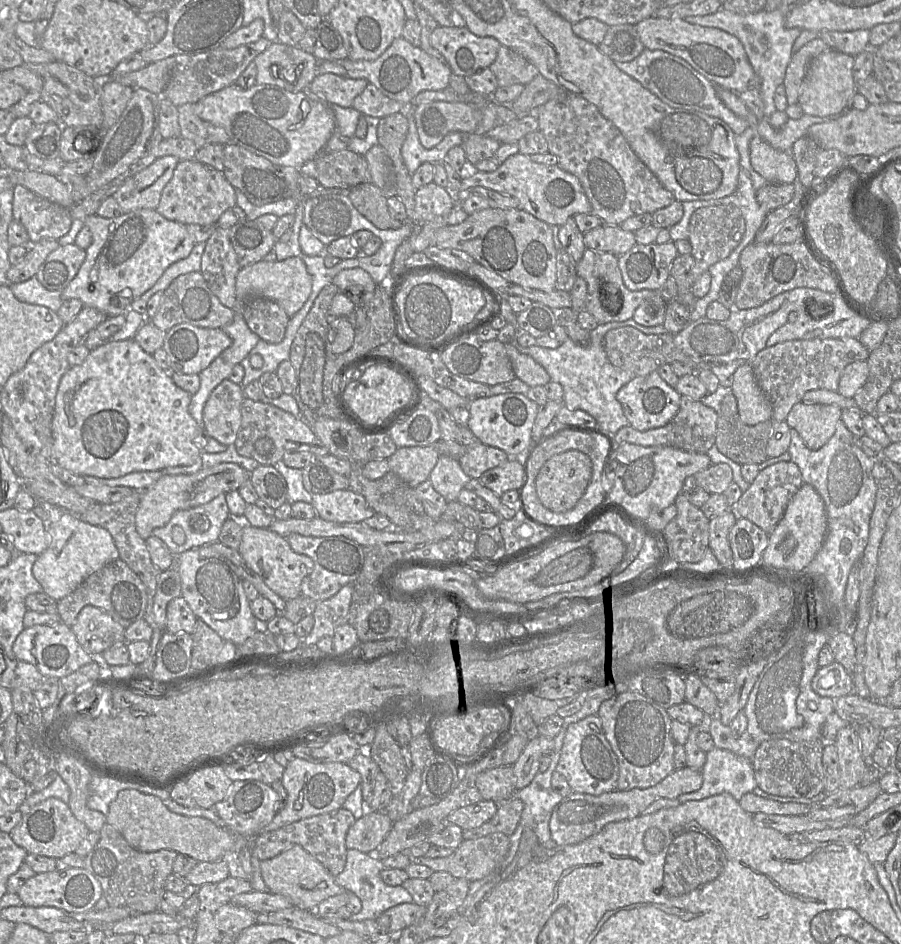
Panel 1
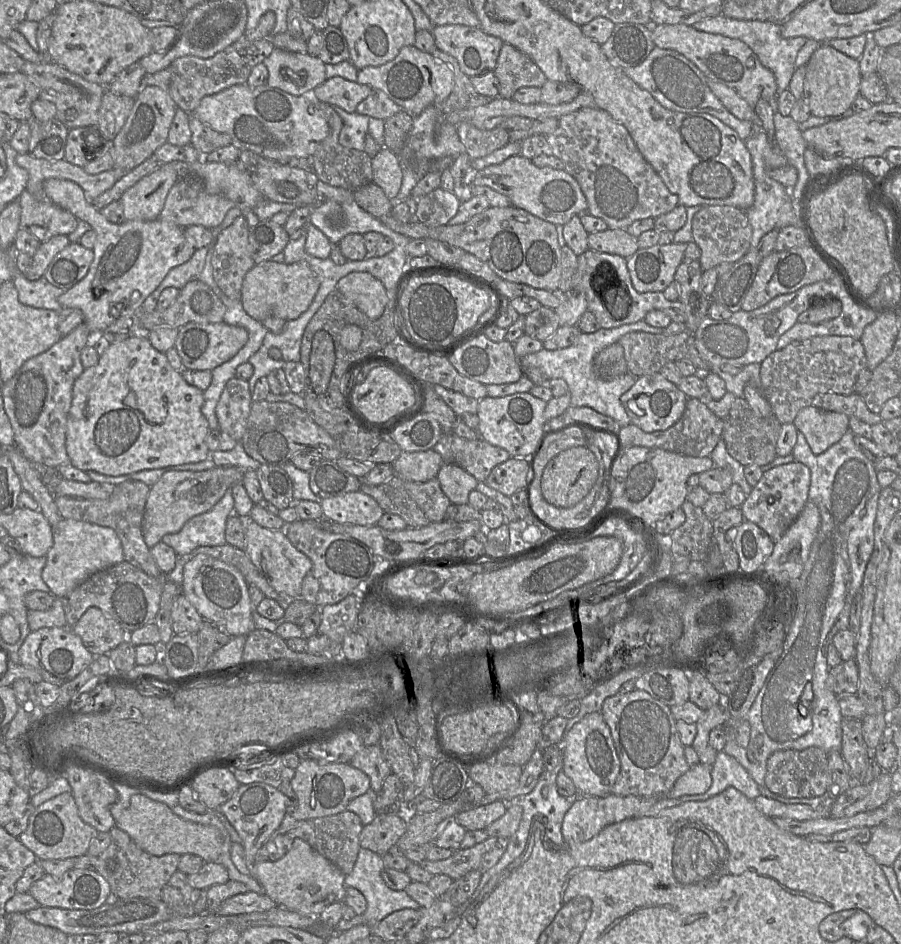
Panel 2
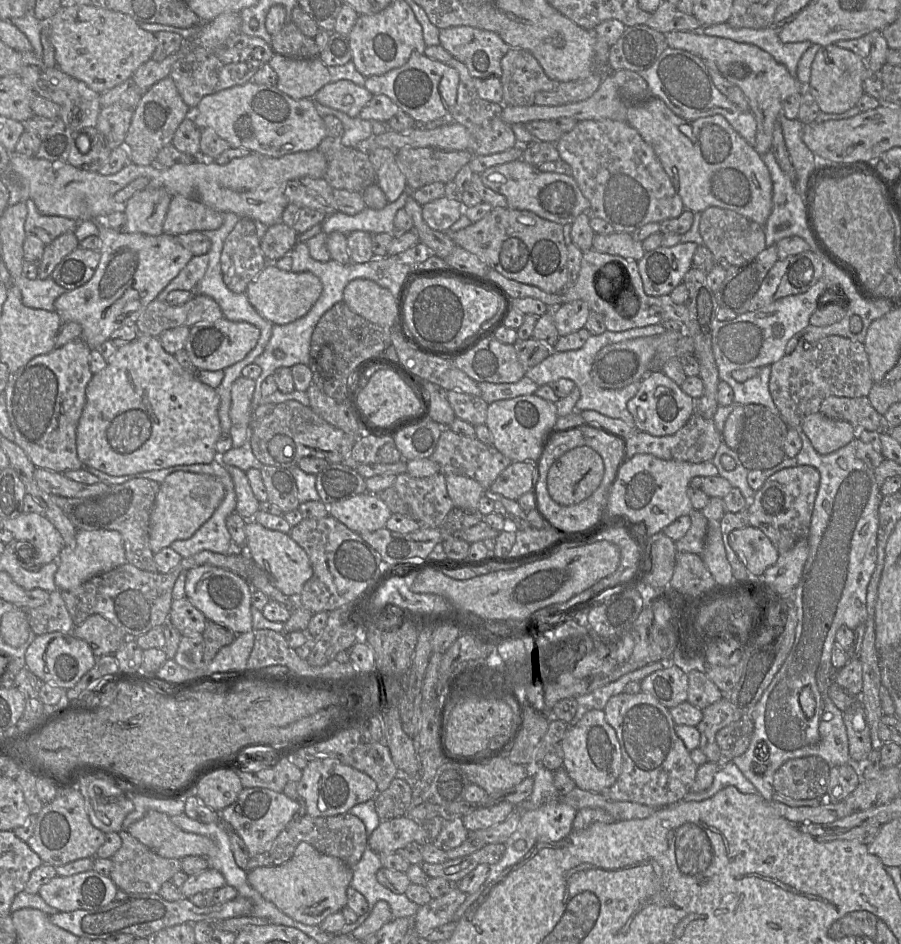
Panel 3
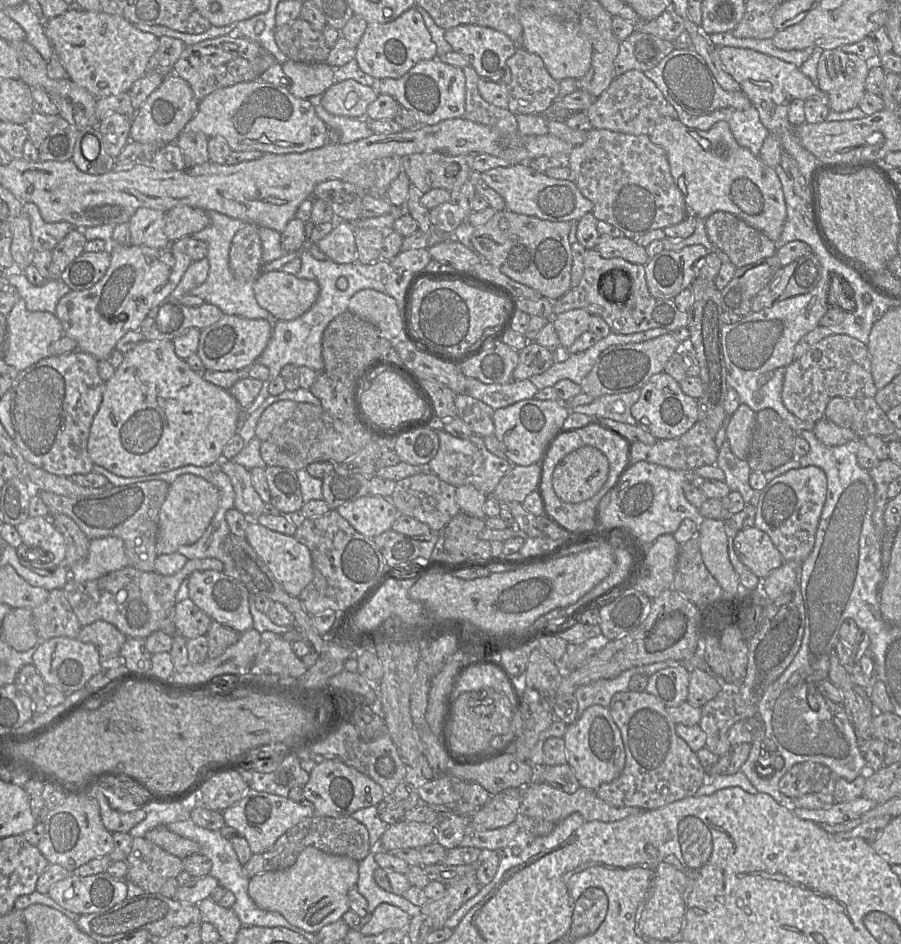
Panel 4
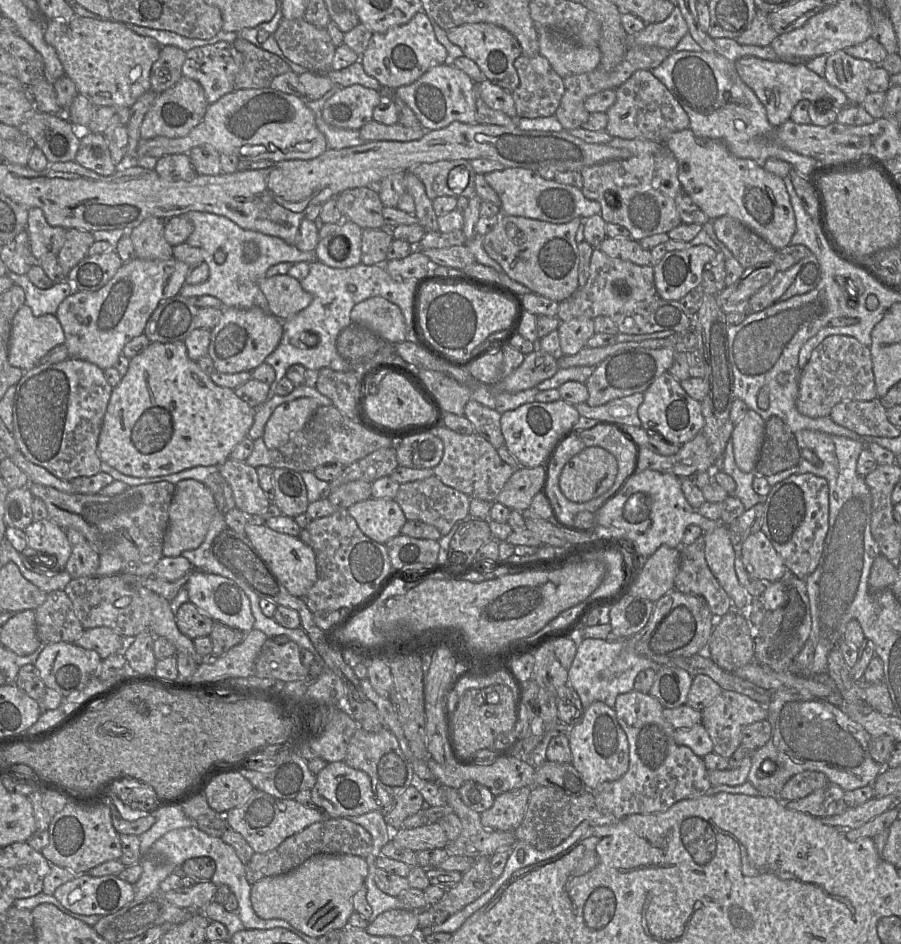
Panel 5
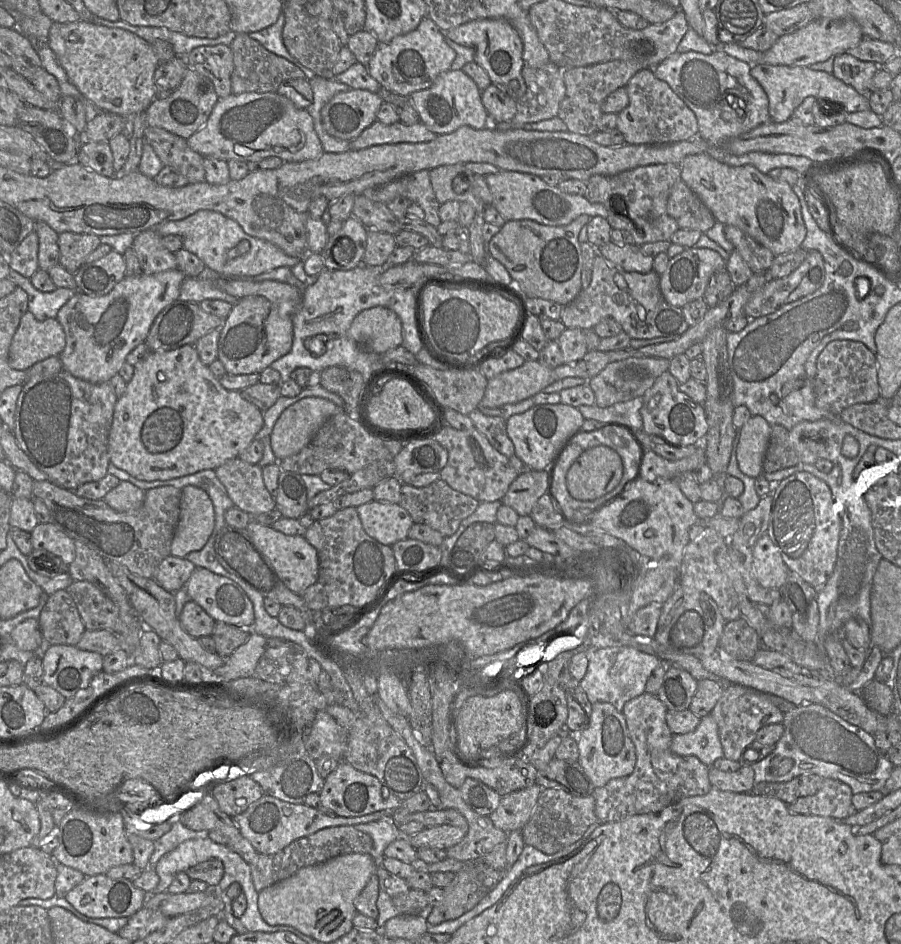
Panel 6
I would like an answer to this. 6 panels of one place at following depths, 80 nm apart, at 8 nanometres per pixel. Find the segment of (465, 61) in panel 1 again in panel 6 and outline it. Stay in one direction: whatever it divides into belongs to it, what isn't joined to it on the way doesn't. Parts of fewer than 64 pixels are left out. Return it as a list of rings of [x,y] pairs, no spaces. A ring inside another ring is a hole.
[[[486,18],[472,20],[445,32],[452,41],[472,48],[474,61],[489,75],[493,84],[517,101],[526,92],[526,84],[522,76],[523,43],[517,30],[503,18]]]

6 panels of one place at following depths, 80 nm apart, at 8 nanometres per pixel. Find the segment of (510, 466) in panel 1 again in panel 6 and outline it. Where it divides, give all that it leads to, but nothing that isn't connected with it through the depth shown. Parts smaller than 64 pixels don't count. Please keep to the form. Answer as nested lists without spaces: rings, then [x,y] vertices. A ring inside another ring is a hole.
[[[531,470],[519,474],[511,483],[501,503],[514,509],[520,516],[530,516],[538,499],[548,491],[547,470]]]

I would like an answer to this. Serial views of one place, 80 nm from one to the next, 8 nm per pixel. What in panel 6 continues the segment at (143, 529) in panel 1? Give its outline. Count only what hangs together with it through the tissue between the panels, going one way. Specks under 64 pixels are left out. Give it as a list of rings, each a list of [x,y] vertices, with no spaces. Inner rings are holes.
[[[187,485],[181,490],[179,521],[171,543],[170,553],[185,558],[190,552],[201,550],[214,527],[214,506],[201,488]]]

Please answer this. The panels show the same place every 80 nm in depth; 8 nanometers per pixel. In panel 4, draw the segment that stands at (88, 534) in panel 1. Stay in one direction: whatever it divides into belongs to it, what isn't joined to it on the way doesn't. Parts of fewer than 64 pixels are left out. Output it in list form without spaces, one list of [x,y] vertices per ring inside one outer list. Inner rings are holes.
[[[104,537],[89,541],[87,556],[69,568],[70,581],[82,583],[98,579],[128,566],[121,539]]]

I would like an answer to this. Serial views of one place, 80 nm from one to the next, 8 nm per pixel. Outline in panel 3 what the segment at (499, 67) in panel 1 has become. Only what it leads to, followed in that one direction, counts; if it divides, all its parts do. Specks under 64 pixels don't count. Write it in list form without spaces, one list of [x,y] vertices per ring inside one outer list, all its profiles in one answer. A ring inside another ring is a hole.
[[[511,47],[501,59],[503,103],[530,106],[540,91],[553,91],[558,83],[544,72],[538,60],[528,51]]]

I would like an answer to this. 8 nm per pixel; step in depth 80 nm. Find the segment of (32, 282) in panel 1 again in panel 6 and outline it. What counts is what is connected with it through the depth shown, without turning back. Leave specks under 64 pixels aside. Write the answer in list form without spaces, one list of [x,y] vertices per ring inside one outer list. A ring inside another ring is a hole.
[[[12,269],[8,278],[27,292],[28,310],[39,321],[56,318],[60,308],[78,291],[70,288],[57,288],[53,292],[42,292],[33,286],[30,278]]]

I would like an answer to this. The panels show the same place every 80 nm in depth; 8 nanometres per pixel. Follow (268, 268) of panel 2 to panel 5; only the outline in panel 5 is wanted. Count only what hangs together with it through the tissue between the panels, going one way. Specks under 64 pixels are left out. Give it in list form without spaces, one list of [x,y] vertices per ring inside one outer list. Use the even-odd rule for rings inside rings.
[[[288,274],[262,278],[257,285],[267,299],[270,313],[282,321],[292,318],[312,301],[300,281]]]

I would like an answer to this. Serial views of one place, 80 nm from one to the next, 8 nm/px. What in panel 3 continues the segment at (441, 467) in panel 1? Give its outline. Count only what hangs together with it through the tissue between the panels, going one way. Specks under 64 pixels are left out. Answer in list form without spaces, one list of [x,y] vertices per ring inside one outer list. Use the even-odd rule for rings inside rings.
[[[444,475],[446,488],[454,507],[479,513],[478,503],[485,489],[474,479],[461,475]]]

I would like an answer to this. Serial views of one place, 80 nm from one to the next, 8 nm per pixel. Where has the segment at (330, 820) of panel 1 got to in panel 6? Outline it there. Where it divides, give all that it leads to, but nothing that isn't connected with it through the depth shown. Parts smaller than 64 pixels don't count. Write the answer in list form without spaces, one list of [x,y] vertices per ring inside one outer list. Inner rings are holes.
[[[353,825],[332,826],[296,839],[275,854],[258,854],[250,863],[251,877],[257,892],[283,880],[299,869],[323,863],[333,857],[348,853],[369,853],[373,847],[372,838]]]

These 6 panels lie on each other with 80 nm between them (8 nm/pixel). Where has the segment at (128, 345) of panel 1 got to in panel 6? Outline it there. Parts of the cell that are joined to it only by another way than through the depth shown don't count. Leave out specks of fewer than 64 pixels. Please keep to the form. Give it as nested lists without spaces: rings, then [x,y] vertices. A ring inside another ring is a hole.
[[[187,344],[178,349],[170,351],[152,351],[147,358],[139,361],[134,365],[134,374],[132,379],[127,383],[124,394],[118,398],[114,413],[111,430],[109,433],[109,458],[117,468],[124,470],[131,476],[144,481],[170,480],[196,472],[213,469],[220,465],[238,458],[240,453],[244,451],[255,439],[257,433],[263,427],[263,412],[254,404],[245,400],[241,396],[241,392],[228,390],[224,388],[216,377],[205,365],[198,355],[194,345]]]

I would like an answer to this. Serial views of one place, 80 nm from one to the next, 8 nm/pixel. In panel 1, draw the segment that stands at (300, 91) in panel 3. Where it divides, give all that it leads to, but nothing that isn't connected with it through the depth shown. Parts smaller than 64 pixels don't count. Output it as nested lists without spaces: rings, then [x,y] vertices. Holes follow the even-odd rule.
[[[272,42],[253,62],[257,67],[257,85],[275,85],[289,92],[300,92],[308,87],[317,76],[319,60],[298,46]],[[280,69],[295,73],[295,81],[290,83],[280,76]]]

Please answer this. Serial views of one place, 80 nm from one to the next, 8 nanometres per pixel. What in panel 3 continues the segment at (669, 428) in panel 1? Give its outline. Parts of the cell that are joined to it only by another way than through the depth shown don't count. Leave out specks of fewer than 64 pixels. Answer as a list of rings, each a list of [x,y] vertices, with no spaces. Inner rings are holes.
[[[695,412],[687,423],[673,435],[653,436],[638,430],[625,439],[629,458],[635,454],[651,454],[663,460],[702,463],[712,461],[721,444],[722,434],[717,430],[712,419],[705,419]]]

